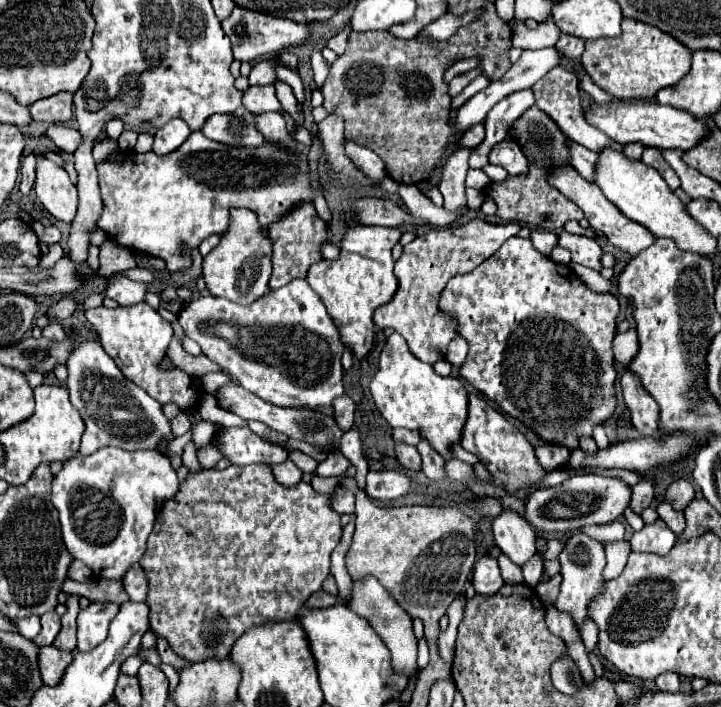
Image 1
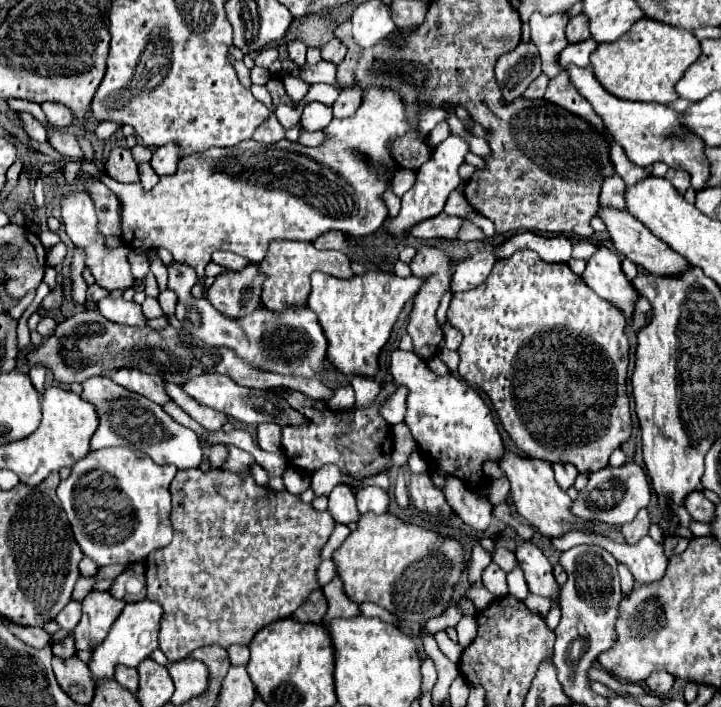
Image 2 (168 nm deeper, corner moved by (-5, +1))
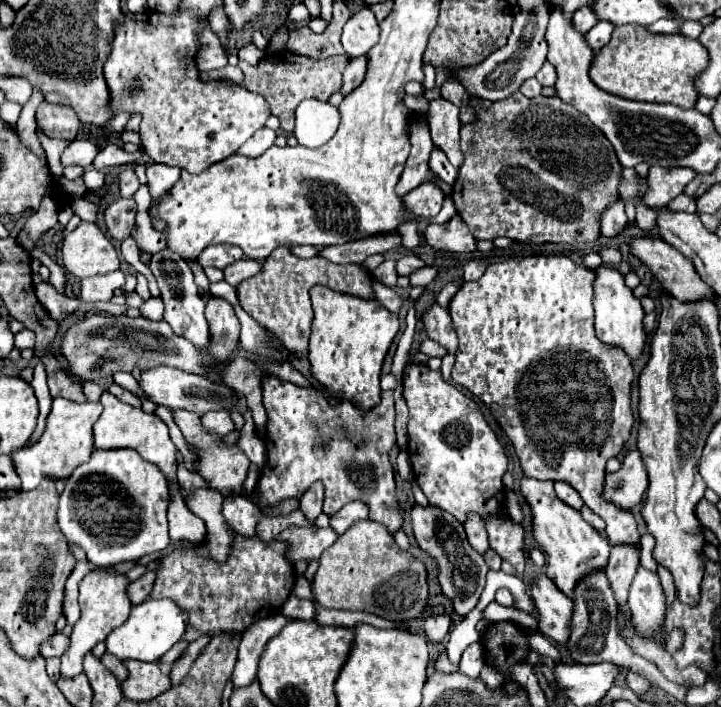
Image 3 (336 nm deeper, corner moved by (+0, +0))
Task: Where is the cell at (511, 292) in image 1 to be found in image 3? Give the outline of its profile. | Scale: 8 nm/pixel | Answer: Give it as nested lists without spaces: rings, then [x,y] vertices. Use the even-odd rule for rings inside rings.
[[[565,255],[509,257],[509,259],[503,259],[499,263],[491,263],[481,279],[465,283],[449,303],[449,315],[453,319],[453,327],[455,327],[457,337],[459,337],[459,349],[457,349],[457,355],[455,355],[457,359],[455,359],[455,365],[453,365],[453,381],[459,383],[461,387],[469,389],[475,397],[479,397],[489,407],[489,411],[493,413],[493,417],[497,419],[497,423],[503,427],[509,441],[513,443],[515,453],[521,461],[521,469],[527,477],[567,481],[569,485],[573,485],[577,489],[581,499],[607,523],[605,533],[607,533],[611,545],[615,545],[615,543],[637,543],[639,541],[639,531],[637,531],[633,515],[629,511],[617,509],[613,503],[607,503],[601,497],[601,487],[603,487],[603,477],[605,477],[605,463],[607,463],[609,457],[619,455],[619,451],[623,449],[623,445],[627,443],[627,439],[631,435],[633,415],[629,411],[629,403],[631,403],[633,367],[631,367],[631,359],[619,347],[603,345],[603,341],[599,341],[599,337],[595,335],[591,283],[593,283],[593,271],[585,269],[581,265],[575,265]]]

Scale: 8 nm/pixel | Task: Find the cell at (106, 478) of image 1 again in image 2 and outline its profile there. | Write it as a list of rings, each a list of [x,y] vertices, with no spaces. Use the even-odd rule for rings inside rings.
[[[116,446],[88,452],[68,480],[58,486],[58,498],[82,552],[98,566],[138,562],[172,540],[170,482],[176,468],[160,466],[144,452]]]

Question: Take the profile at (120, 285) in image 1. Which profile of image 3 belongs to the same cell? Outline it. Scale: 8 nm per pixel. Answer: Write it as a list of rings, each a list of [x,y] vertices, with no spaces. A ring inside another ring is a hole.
[[[81,221],[63,239],[63,265],[65,269],[79,277],[107,275],[119,269],[119,255],[105,233],[89,221]]]

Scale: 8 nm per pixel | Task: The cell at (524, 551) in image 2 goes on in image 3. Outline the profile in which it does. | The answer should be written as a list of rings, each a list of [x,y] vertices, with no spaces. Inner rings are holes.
[[[533,575],[529,587],[539,609],[539,633],[547,635],[559,645],[565,645],[571,629],[569,621],[573,613],[573,601],[559,593],[547,575]]]

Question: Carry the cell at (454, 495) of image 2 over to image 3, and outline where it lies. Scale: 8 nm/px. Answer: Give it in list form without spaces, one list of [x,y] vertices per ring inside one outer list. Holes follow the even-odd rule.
[[[471,513],[471,517],[467,517],[465,521],[465,533],[471,547],[479,553],[485,553],[489,543],[487,543],[487,531],[483,527],[483,517],[475,517],[475,513]]]

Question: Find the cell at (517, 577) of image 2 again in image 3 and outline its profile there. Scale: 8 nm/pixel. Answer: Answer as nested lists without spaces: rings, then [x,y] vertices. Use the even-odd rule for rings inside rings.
[[[423,363],[405,365],[403,387],[403,397],[409,407],[409,459],[429,503],[447,509],[461,523],[469,511],[479,513],[487,525],[489,545],[521,575],[525,569],[523,527],[501,519],[501,477],[507,471],[507,457],[479,405],[455,385],[447,383],[441,371],[431,371]]]

